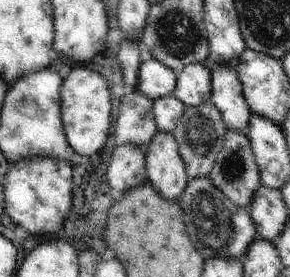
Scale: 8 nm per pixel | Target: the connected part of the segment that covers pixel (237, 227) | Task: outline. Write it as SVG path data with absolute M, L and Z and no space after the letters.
M209 176L188 181L182 195L179 203L183 209L183 221L191 221L189 237L203 259L240 259L247 253L253 239L258 237L249 207L237 207L219 187L215 187Z

